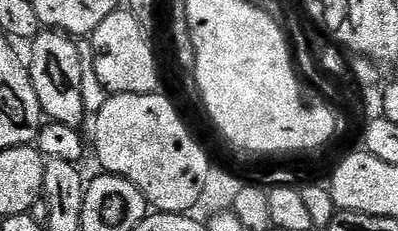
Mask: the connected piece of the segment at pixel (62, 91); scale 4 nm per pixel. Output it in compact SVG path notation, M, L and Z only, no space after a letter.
M43 29L31 40L33 48L27 54L27 66L44 118L80 128L87 118L83 105L83 73L87 63L81 60L81 51L73 43L76 42L63 31Z

